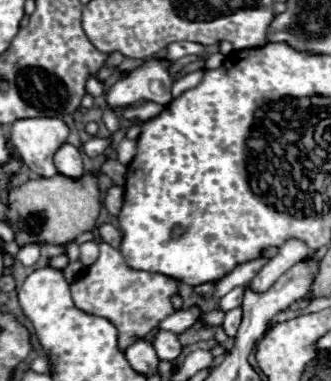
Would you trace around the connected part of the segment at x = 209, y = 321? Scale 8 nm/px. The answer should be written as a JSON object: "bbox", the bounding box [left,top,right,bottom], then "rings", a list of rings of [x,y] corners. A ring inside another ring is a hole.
{"bbox":[203,309,225,327],"rings":[[[213,309],[213,311],[205,313],[203,327],[221,327],[221,325],[223,325],[223,319],[225,319],[225,311],[221,311],[221,309]]]}

